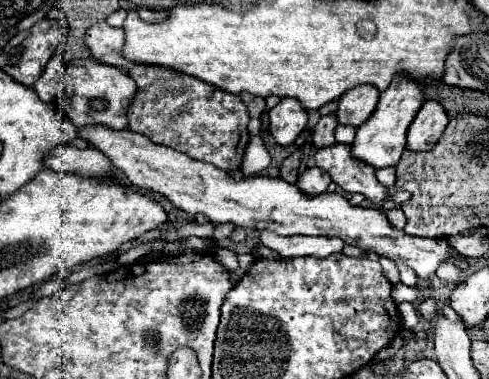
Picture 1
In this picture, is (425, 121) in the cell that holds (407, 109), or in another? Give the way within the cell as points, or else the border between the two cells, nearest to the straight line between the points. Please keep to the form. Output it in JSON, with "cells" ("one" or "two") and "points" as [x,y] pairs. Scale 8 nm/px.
{"cells":"two","points":[[406,148],[407,131],[426,100]]}

